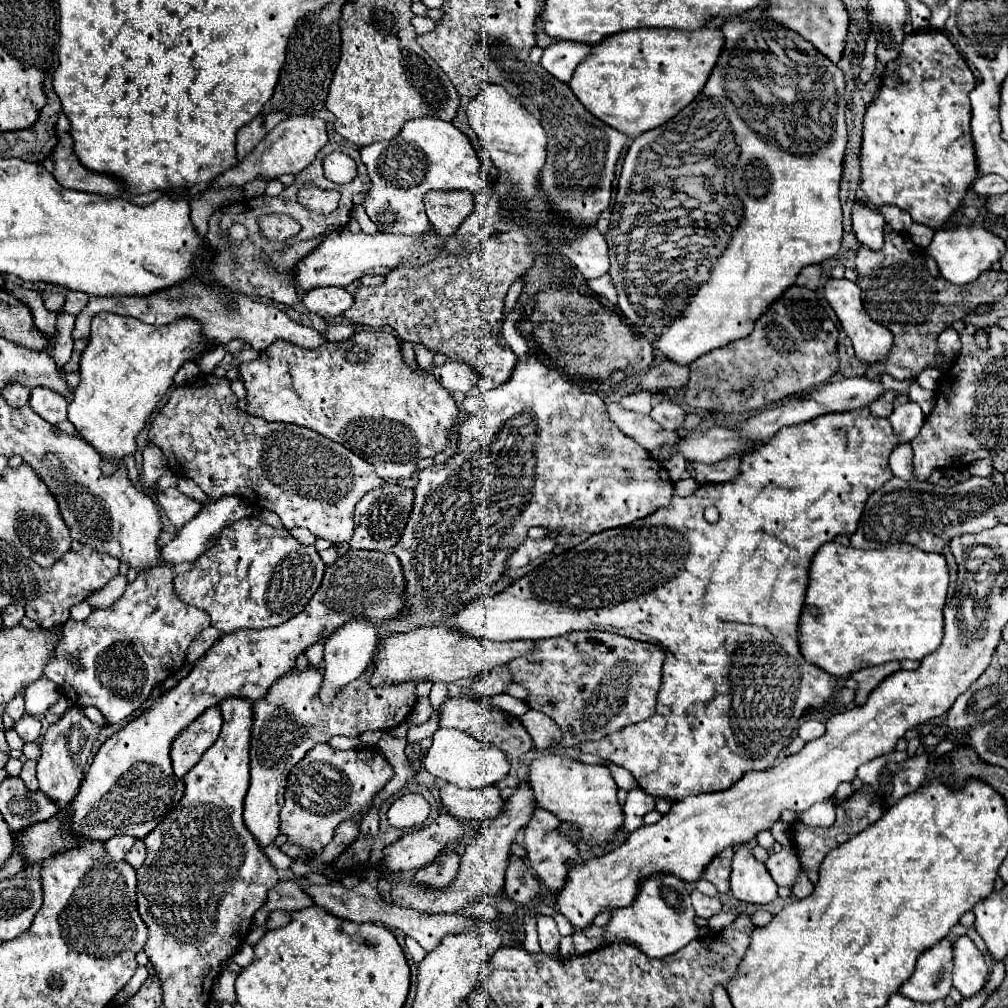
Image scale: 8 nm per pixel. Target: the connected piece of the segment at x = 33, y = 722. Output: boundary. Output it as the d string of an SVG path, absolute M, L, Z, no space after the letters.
M24 715L24 717L16 723L14 731L16 731L26 743L38 741L38 737L40 737L40 721L38 721L36 717L32 717L32 715Z

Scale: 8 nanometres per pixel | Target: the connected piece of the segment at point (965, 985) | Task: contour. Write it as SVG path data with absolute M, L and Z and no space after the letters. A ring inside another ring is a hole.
M960 935L954 939L952 955L954 955L954 969L952 969L954 987L962 993L962 997L976 995L982 989L988 975L984 955L978 951L978 947L972 943L968 935Z

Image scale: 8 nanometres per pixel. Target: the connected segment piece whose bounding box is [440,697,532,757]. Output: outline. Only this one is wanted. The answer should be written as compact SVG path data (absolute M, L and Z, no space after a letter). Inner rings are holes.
M452 697L442 705L442 713L440 713L440 727L448 727L448 729L460 729L468 735L472 735L478 741L486 741L492 743L496 747L500 747L508 757L522 757L526 751L532 749L532 737L528 735L528 731L522 727L520 719L514 715L506 715L504 711L492 709L484 703L480 703L478 699L470 699L470 697Z

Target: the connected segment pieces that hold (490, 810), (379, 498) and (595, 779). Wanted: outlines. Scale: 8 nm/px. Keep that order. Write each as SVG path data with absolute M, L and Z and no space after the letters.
M446 785L440 791L440 797L442 805L448 807L448 813L468 821L496 819L496 815L500 815L506 807L496 785L484 789L460 789L456 785Z
M386 481L384 487L376 487L364 495L354 511L354 535L350 539L352 549L376 549L376 551L390 551L394 543L400 539L408 515L412 513L414 503L414 489L402 487L396 481Z
M544 753L530 763L528 779L538 805L552 811L560 821L576 823L582 831L584 841L592 845L612 841L622 827L624 813L616 799L618 785L608 767L586 765L570 759L568 755Z

